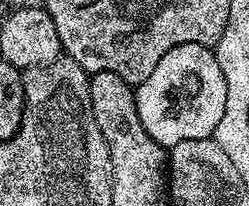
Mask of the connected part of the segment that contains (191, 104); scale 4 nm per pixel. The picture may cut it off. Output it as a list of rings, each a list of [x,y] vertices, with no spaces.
[[[193,42],[170,48],[170,52],[154,64],[154,72],[135,87],[135,92],[142,128],[165,148],[182,140],[213,137],[222,112],[226,112],[226,76],[222,76],[222,68],[218,68],[215,53]]]

